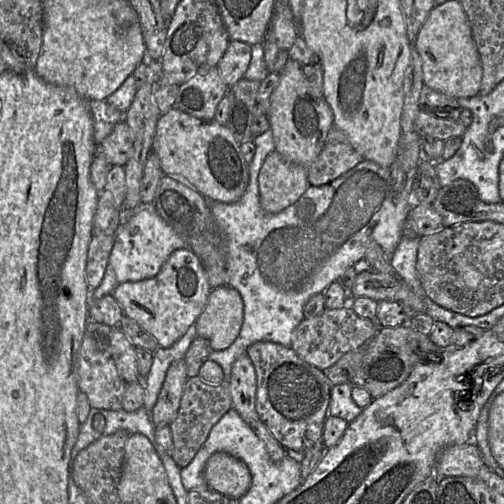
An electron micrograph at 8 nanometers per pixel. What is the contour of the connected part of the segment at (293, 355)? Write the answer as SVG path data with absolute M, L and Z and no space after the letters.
M258 341L247 349L256 372L256 412L272 436L286 451L305 454L317 442L323 442L323 425L329 415L331 385L323 370L305 362L292 347L270 341Z

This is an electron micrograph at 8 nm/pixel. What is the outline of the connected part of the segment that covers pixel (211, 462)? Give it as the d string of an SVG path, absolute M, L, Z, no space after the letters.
M216 452L210 456L203 476L211 489L236 499L248 491L252 481L247 465L225 452Z

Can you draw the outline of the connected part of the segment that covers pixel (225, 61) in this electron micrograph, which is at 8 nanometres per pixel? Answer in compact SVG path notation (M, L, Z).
M231 40L224 55L217 64L217 69L223 82L230 88L247 71L252 56L250 44L238 40Z

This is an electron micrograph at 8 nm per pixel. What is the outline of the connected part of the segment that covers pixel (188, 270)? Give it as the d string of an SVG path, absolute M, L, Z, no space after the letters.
M190 248L171 253L152 278L118 283L112 295L124 315L134 320L158 343L167 348L178 341L204 310L212 288L199 257Z

